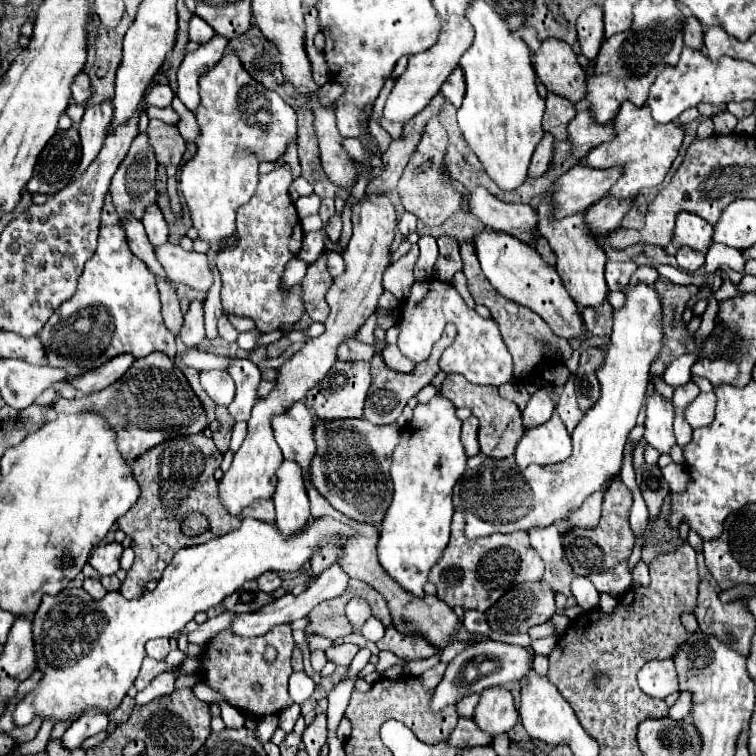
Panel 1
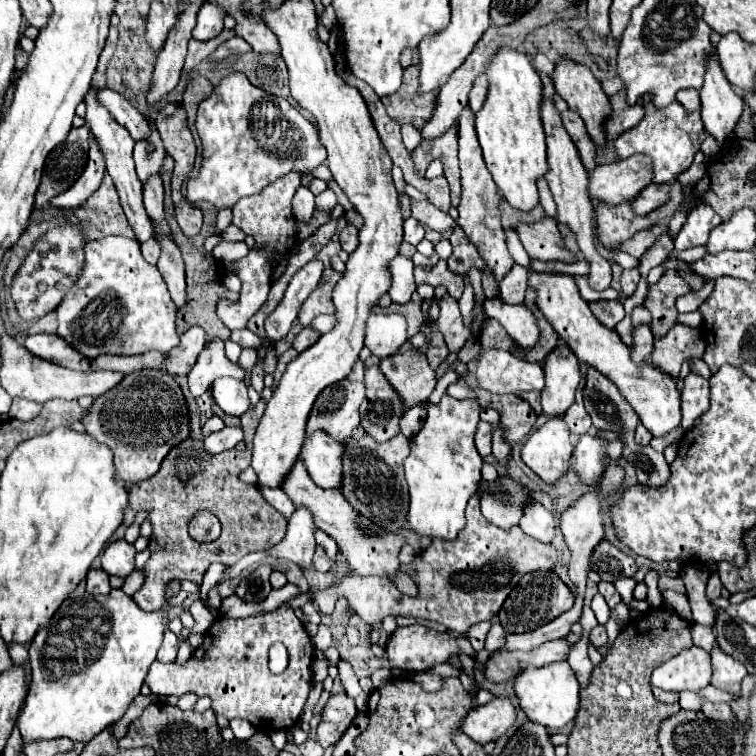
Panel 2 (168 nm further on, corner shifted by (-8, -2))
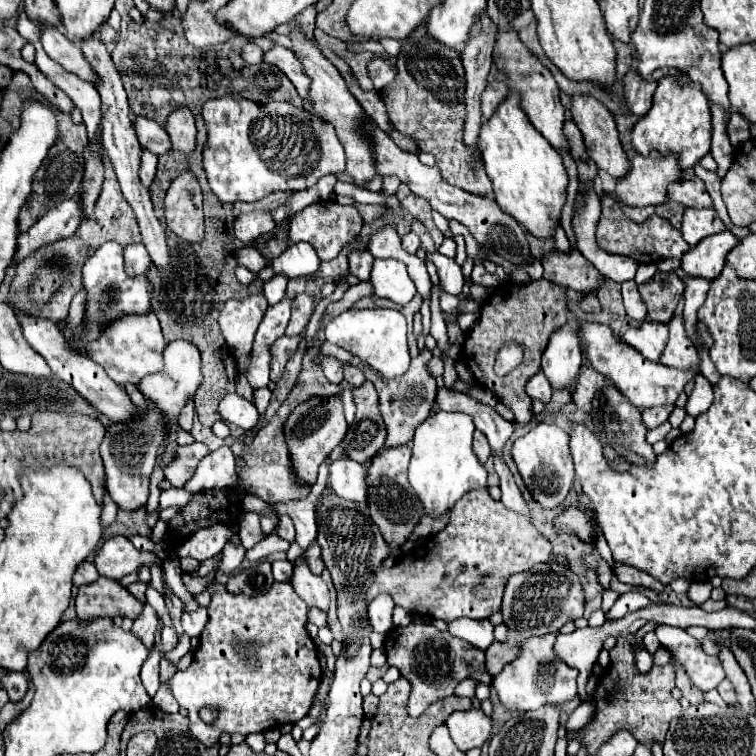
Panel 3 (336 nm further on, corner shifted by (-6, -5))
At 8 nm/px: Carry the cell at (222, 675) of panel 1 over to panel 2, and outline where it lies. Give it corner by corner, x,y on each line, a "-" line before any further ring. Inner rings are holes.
282,603
278,609
258,617
218,617
204,633
202,645
194,649
192,657
184,665
164,665
154,661
146,683
152,693
160,697
182,697
186,693
194,693
198,697
208,695
216,715
224,715
226,719
240,717
250,721
258,731
272,733
290,729
300,721
312,687
314,651
316,649
304,623
294,615
294,609
288,607
288,603
-
278,641
288,649
288,667
282,675
272,675
268,669
268,649

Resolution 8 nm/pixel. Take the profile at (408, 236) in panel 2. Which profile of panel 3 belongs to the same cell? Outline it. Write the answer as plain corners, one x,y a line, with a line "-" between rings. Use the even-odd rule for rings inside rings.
414,232
404,234
404,236
402,236
402,246
406,248
406,252
414,254
414,252
420,248
420,238
418,238
418,234
414,234

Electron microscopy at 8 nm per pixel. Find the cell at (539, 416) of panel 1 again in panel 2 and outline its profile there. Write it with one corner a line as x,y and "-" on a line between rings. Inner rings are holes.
560,343
544,359
544,373
546,385
542,389
542,409
546,415
562,415
574,403
574,393
582,379
574,351

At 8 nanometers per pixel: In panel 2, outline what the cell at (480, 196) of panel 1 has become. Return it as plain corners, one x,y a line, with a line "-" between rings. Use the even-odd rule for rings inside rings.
544,217
538,223
532,225
524,225
520,223
516,227
526,253
532,259
540,259
540,261
564,261
564,263
576,263
576,255
572,255
566,245
564,239
558,231
558,225
554,219

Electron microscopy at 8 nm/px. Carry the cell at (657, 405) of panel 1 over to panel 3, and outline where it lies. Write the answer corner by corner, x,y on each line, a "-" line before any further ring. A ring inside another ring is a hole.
596,322
580,324
578,338
592,368
604,374
606,380
612,382
620,390
620,394
624,394
628,402
638,410
656,408
656,406
674,406
684,384
696,376
694,372
682,372
676,368
668,368
660,362
646,360
638,350
634,350
632,346
624,344
618,336
614,336
612,330
604,324
596,324

